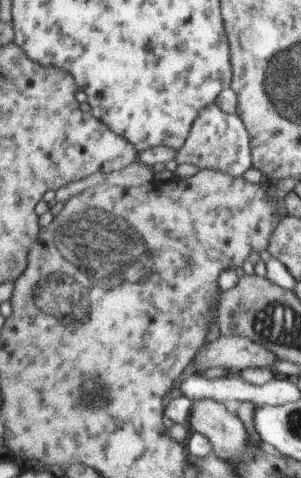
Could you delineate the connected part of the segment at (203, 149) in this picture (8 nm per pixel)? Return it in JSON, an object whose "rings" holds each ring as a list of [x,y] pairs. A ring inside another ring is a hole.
{"rings":[[[210,103],[198,111],[197,119],[189,128],[185,143],[177,150],[174,160],[177,164],[190,163],[198,170],[210,169],[232,177],[242,178],[250,168],[250,152],[248,149],[248,133],[242,125],[243,120],[236,114],[227,114],[221,108]]]}

